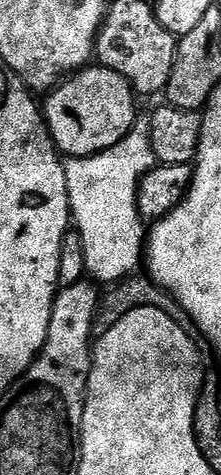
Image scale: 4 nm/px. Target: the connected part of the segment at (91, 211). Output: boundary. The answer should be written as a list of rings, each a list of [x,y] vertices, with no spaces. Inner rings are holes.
[[[136,125],[116,145],[112,145],[112,149],[104,149],[95,155],[67,158],[64,166],[70,218],[73,230],[78,232],[84,245],[86,275],[99,284],[108,283],[107,285],[117,284],[133,276],[144,259],[144,221],[138,216],[135,193],[138,191],[139,181],[156,166],[149,126]]]

